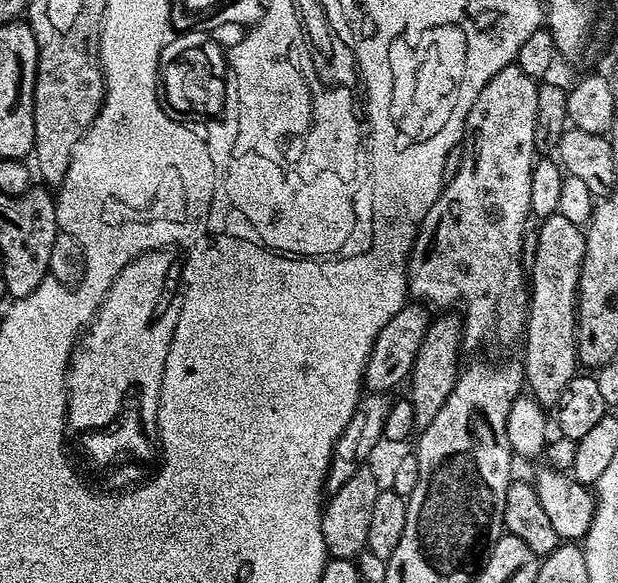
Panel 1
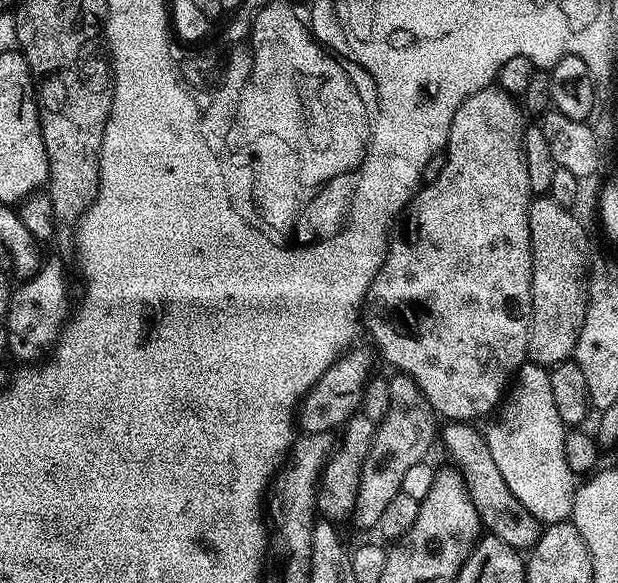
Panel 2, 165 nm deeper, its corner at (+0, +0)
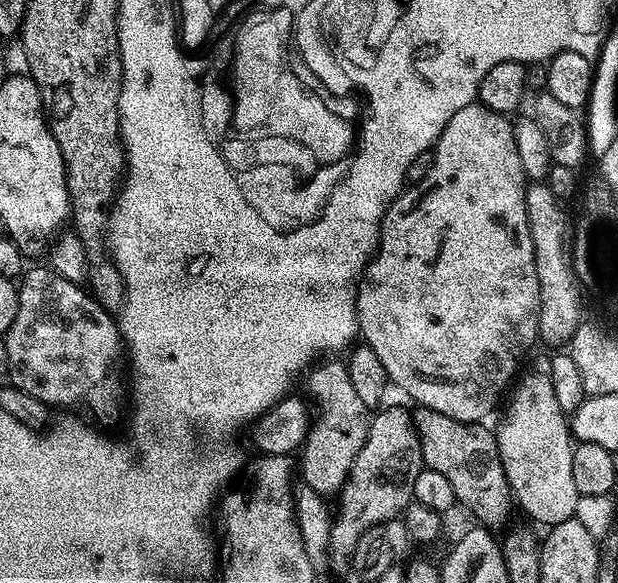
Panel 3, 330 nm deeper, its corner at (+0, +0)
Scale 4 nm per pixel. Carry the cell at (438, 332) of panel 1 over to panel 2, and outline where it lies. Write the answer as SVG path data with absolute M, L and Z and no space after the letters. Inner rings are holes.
M403 374L393 375L388 380L390 390L390 410L386 410L384 419L376 425L376 436L372 439L370 454L360 475L360 490L356 499L354 521L360 528L375 529L379 525L383 511L392 499L400 493L402 477L410 471L410 466L425 463L432 443L438 440L438 417L430 406L426 394Z

